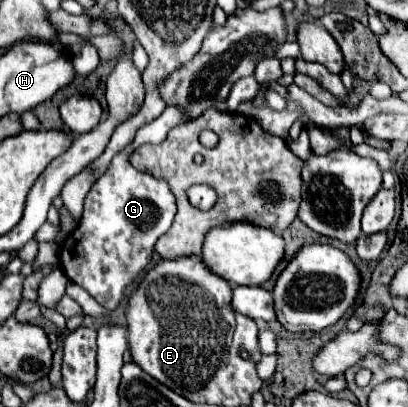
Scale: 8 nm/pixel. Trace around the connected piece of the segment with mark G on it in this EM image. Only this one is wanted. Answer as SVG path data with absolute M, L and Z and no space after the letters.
M165 108L163 114L135 134L135 140L117 152L105 174L91 186L85 198L85 210L77 228L61 244L61 268L67 278L83 286L103 308L113 310L121 302L125 288L133 284L149 266L153 246L163 236L177 212L175 196L165 178L153 178L131 166L131 154L145 142L161 142L171 128L183 124L181 110Z

